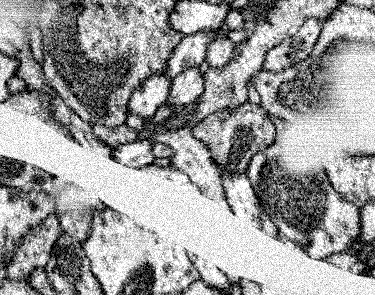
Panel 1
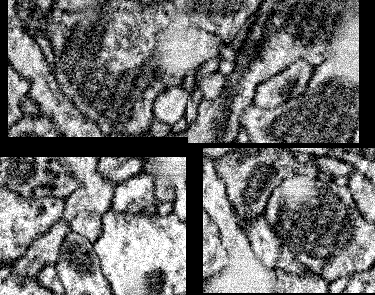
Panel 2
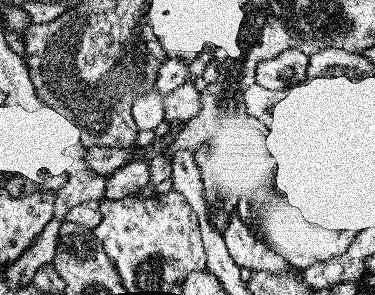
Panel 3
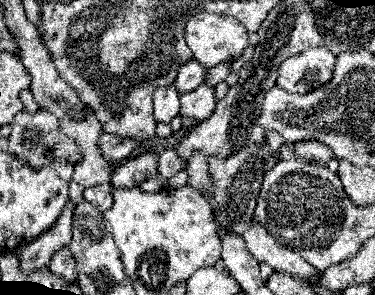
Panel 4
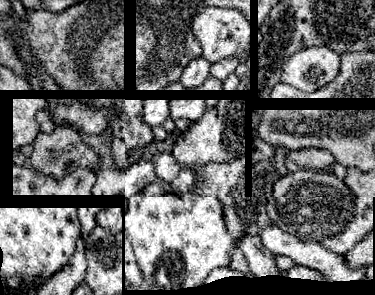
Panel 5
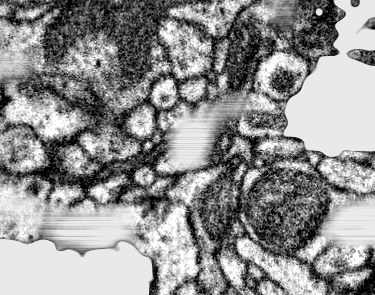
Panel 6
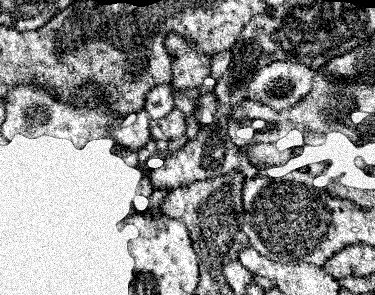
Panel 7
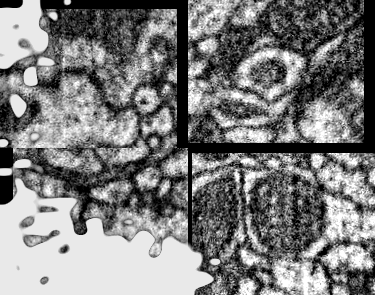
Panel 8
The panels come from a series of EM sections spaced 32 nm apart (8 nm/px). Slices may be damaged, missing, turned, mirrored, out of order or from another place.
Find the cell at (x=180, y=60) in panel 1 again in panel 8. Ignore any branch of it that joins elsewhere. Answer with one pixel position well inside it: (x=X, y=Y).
(x=148, y=99)

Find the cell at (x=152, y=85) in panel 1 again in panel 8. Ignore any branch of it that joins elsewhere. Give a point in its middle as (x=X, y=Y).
(x=39, y=122)

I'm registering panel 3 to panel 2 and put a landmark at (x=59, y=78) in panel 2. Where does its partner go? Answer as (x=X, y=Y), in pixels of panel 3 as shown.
(x=37, y=86)

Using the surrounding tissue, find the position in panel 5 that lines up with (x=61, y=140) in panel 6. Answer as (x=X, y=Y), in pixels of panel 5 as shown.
(x=100, y=135)

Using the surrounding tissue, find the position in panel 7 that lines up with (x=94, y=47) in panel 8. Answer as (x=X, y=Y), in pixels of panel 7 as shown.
(x=106, y=51)

